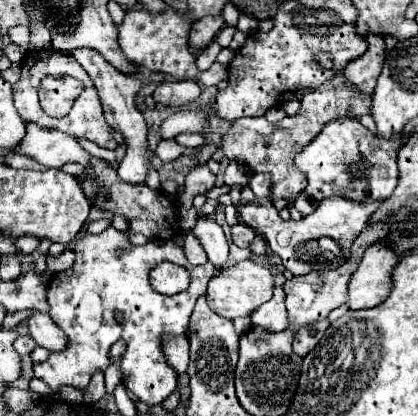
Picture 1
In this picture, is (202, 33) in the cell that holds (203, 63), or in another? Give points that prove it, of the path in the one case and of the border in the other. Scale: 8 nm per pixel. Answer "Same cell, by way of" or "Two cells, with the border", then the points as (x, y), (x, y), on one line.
Two cells, with the border (196, 52), (202, 51), (204, 48), (206, 48), (206, 46), (209, 46), (213, 41), (215, 41)

